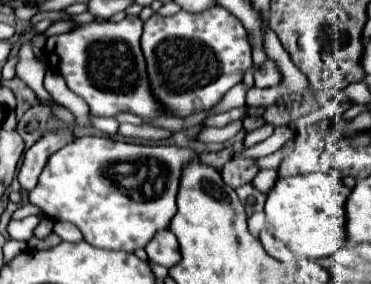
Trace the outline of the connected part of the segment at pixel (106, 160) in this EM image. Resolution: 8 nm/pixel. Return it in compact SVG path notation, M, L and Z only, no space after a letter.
M79 137L75 143L69 143L67 147L59 149L57 153L53 153L47 161L47 165L43 167L43 173L39 175L39 183L33 191L27 193L27 199L31 205L39 207L49 219L57 219L57 221L69 221L73 225L79 227L79 231L85 235L83 239L93 245L93 247L101 247L101 249L109 249L109 251L125 251L125 253L133 253L135 249L145 249L145 245L155 237L155 233L169 229L169 223L173 219L173 215L177 213L177 205L175 205L175 195L177 195L177 187L179 187L179 175L183 165L191 159L197 157L199 153L191 151L191 149L181 149L181 147L145 147L145 145L131 145L131 143L121 143L121 141L113 141L111 137Z

